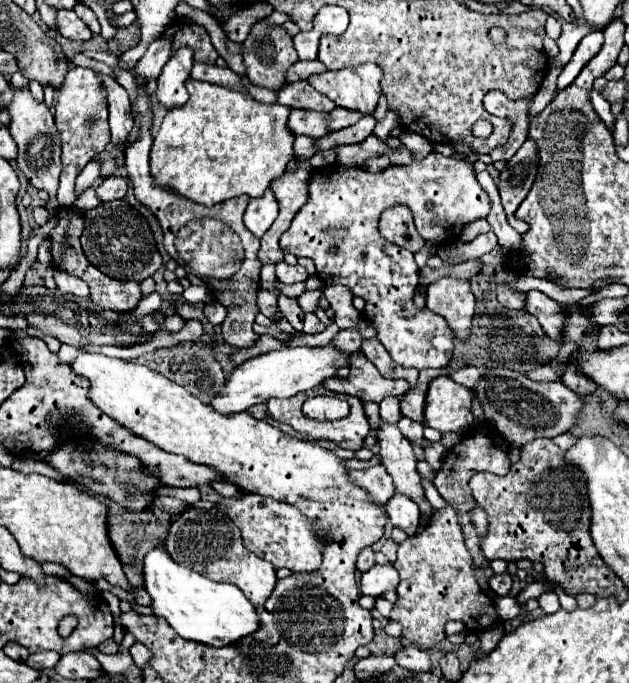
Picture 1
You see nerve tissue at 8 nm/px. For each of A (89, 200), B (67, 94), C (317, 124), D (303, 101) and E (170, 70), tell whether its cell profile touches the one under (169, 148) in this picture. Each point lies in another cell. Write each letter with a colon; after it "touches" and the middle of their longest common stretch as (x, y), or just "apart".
A: apart
B: apart
C: touches (287, 122)
D: touches (283, 104)
E: touches (186, 99)

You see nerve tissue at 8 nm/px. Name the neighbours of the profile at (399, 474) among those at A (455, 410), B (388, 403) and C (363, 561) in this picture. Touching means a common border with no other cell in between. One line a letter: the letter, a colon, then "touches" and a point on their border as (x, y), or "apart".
A: apart
B: touches (387, 421)
C: apart

